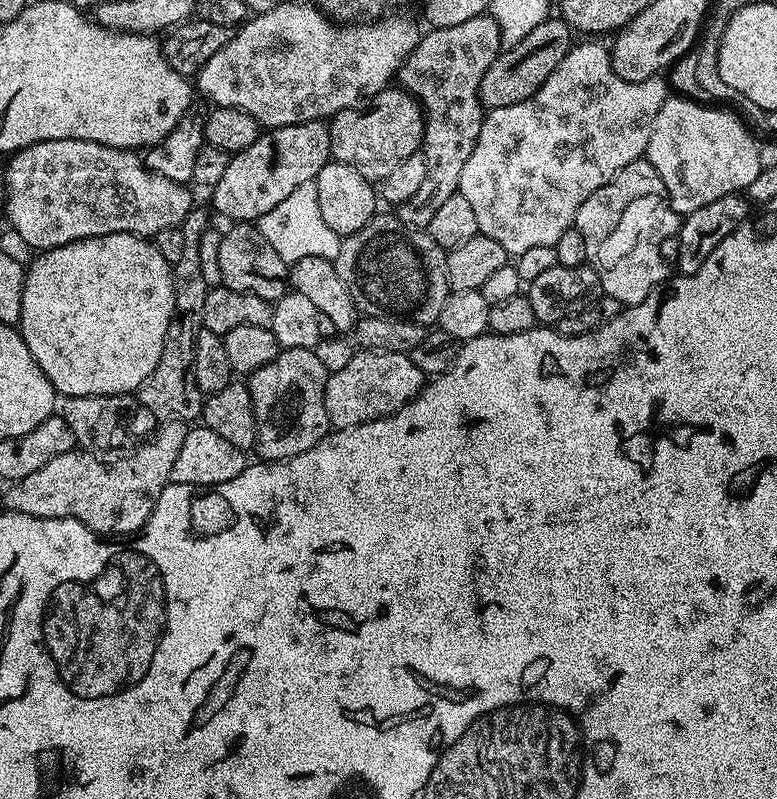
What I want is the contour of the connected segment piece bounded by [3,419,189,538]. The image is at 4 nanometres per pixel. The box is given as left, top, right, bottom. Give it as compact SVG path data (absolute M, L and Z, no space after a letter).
M171 419L159 425L160 429L156 432L156 437L153 440L148 440L136 452L128 456L116 456L113 460L103 460L103 455L97 454L92 450L73 450L66 454L58 454L58 458L53 458L52 461L46 462L46 466L42 466L42 470L34 470L34 474L26 474L26 478L21 480L11 481L7 485L8 488L4 492L3 507L9 513L15 514L17 517L22 514L30 514L34 518L74 518L78 522L85 524L92 532L99 532L105 538L124 538L129 534L135 534L140 531L140 527L150 518L150 514L154 510L154 506L158 502L158 494L162 494L162 490L170 482L170 470L174 470L174 462L178 458L178 454L182 450L182 442L186 442L186 434L188 433L189 425L182 420Z

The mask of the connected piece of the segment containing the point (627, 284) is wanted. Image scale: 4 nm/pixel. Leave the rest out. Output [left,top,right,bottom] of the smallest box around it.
[574,158,681,306]

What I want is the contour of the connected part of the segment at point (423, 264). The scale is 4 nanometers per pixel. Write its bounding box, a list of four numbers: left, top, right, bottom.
[334,214,448,326]

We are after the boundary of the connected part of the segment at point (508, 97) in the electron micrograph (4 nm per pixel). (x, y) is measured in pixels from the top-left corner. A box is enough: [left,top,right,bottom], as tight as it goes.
[480,18,574,110]

